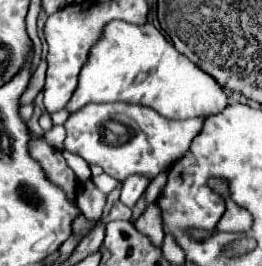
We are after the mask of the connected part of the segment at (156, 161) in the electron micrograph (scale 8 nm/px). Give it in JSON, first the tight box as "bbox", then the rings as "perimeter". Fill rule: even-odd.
{"bbox":[65,104,203,182],"perimeter":[[[87,104],[77,110],[65,122],[67,138],[65,150],[79,154],[87,164],[97,164],[105,174],[117,178],[119,182],[131,174],[145,176],[153,180],[159,172],[171,168],[189,150],[191,140],[201,132],[203,118],[191,120],[169,120],[147,106],[135,104]]]}

